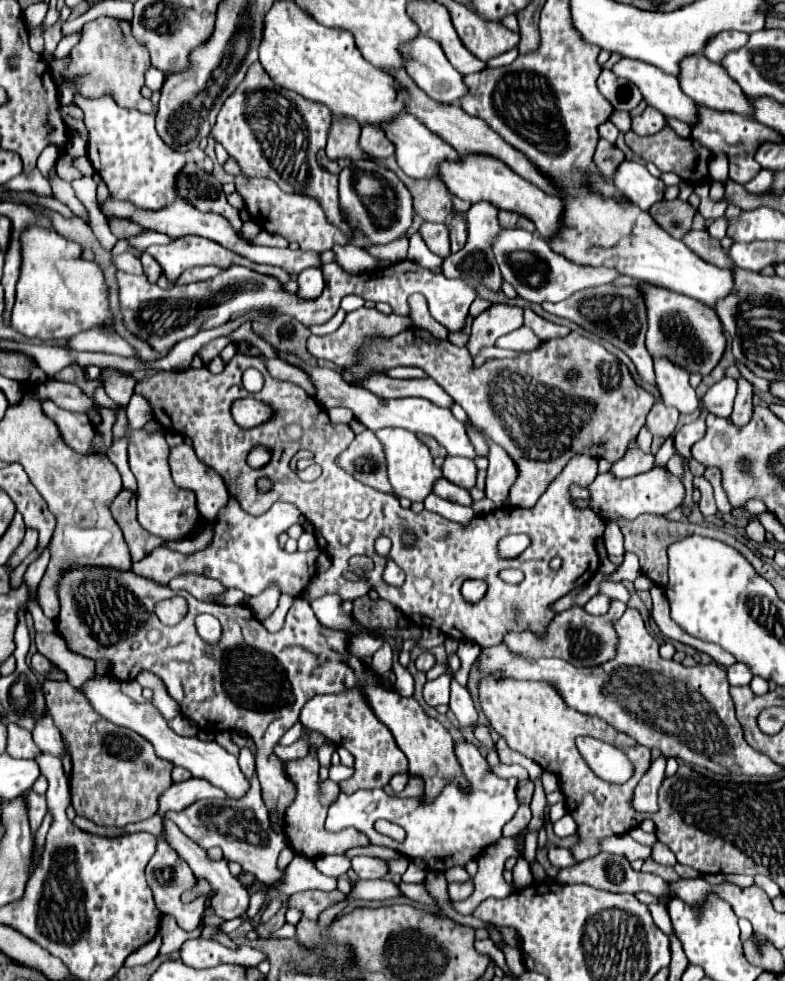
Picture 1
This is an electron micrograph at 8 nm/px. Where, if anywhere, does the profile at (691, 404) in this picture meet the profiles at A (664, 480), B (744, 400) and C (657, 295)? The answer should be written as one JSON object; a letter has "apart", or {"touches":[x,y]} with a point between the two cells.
{"A":"apart","B":"apart","C":{"touches":[674,363]}}

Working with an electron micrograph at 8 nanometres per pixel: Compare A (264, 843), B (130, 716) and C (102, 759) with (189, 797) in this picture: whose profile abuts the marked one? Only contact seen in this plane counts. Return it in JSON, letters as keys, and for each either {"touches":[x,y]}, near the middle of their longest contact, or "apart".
{"A":{"touches":[193,803]},"B":{"touches":[212,784]},"C":{"touches":[159,796]}}

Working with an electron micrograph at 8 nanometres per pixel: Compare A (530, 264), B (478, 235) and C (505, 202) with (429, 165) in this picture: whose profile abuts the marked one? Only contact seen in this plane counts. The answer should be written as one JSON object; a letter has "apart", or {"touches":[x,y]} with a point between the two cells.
{"A":"apart","B":"apart","C":{"touches":[446,160]}}

